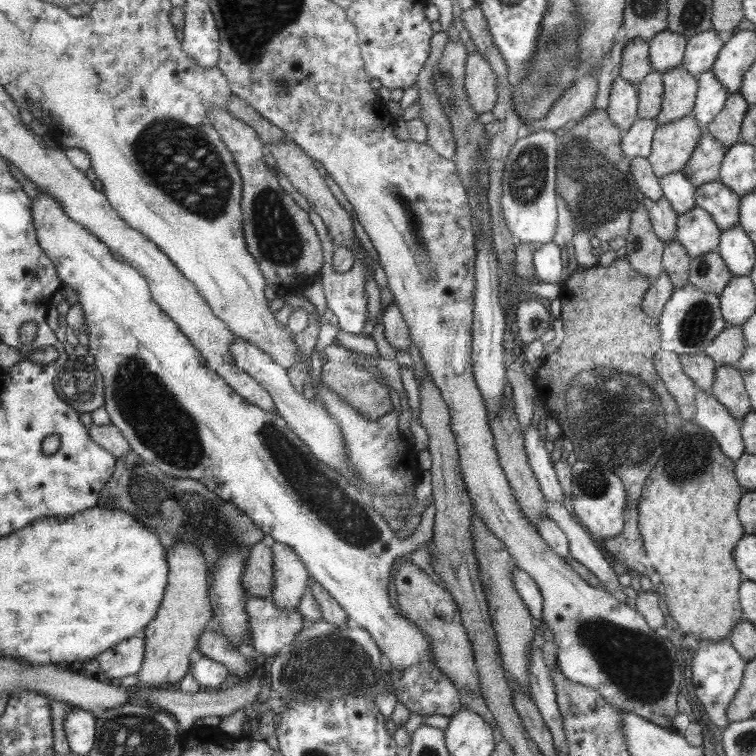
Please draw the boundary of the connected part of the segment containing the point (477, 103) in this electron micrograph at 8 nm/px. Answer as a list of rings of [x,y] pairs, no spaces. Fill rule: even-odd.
[[[480,52],[469,53],[465,64],[465,88],[474,112],[490,112],[497,104],[496,72]]]

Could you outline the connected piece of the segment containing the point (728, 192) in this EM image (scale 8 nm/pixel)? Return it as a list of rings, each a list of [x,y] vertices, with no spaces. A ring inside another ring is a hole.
[[[721,180],[698,187],[697,203],[710,213],[721,231],[728,231],[740,223],[741,197]]]

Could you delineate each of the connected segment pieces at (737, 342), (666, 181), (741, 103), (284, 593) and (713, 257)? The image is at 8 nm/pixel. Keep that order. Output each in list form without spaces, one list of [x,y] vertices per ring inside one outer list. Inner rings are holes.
[[[727,326],[713,343],[706,348],[704,354],[712,357],[718,366],[728,364],[737,366],[745,354],[747,341],[741,326]]]
[[[676,172],[660,178],[664,196],[673,205],[678,216],[692,211],[694,206],[694,184],[683,172]]]
[[[740,92],[729,93],[724,110],[709,124],[708,132],[726,147],[732,147],[741,140],[741,126],[749,107],[750,104]]]
[[[287,544],[272,545],[276,586],[270,599],[281,608],[297,608],[309,586],[309,569]]]
[[[719,252],[691,259],[689,282],[702,289],[702,292],[716,293],[720,298],[730,279],[733,279],[733,274]]]

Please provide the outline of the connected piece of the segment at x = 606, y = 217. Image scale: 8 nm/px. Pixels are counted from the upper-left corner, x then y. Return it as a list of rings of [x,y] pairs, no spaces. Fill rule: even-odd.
[[[594,109],[580,122],[560,132],[560,149],[557,151],[557,196],[561,196],[575,220],[575,230],[594,229],[616,220],[621,212],[633,212],[641,202],[641,197],[634,194],[634,180],[628,176],[628,164],[624,152],[620,150],[620,128],[613,123],[604,109]]]

